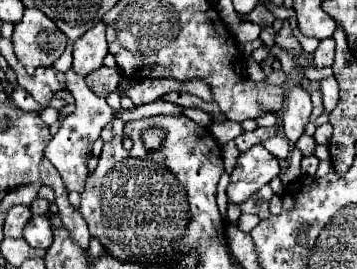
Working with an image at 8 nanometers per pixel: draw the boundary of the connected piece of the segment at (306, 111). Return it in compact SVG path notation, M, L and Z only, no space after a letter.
M293 86L285 100L285 112L283 112L283 130L291 144L295 144L309 122L311 116L311 98L309 92L301 86Z

